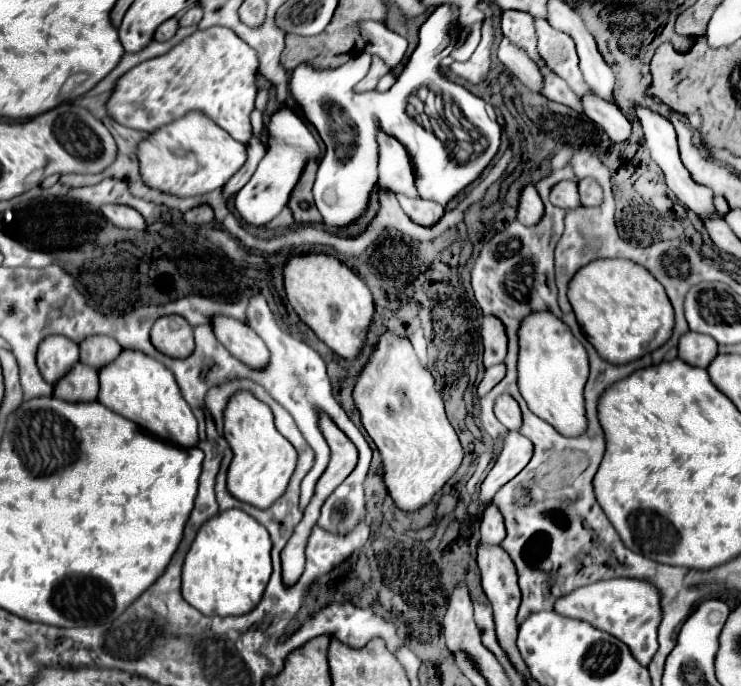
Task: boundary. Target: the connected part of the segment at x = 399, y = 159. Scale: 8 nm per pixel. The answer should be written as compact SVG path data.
M379 133L379 187L421 199L415 189L415 175L409 153L391 135Z

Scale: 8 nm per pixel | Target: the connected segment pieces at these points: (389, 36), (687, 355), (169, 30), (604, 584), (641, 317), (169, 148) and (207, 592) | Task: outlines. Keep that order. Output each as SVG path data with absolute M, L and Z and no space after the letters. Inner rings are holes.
M365 21L361 25L361 35L367 41L365 49L371 55L379 55L389 71L395 71L397 65L403 63L407 53L407 41L401 35L393 35L393 31L377 21Z
M689 331L679 339L679 359L693 367L707 369L717 355L719 355L719 345L713 337Z
M173 17L173 19L167 19L167 21L165 21L163 25L159 25L159 29L155 31L155 41L167 41L167 39L171 39L171 37L175 35L177 27L179 27L179 23L177 23L175 17Z
M635 579L597 581L559 597L559 601L555 601L555 611L563 617L587 621L589 625L617 637L631 649L633 657L643 667L649 667L653 655L659 649L657 627L661 619L661 607L659 607L659 591L651 583Z
M597 259L579 269L569 283L569 301L585 339L611 365L637 361L673 335L675 311L663 285L645 267L627 259Z
M187 113L183 119L179 117L163 125L159 131L155 129L147 139L143 139L139 143L137 157L139 171L147 187L185 199L207 195L227 185L227 181L247 161L247 147L219 129L205 113Z
M229 509L199 529L183 565L183 599L207 617L239 617L259 605L271 571L267 529L251 515Z

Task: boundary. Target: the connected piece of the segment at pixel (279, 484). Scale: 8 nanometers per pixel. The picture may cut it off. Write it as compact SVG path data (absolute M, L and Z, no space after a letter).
M239 391L237 395L231 397L231 401L225 409L225 439L233 451L233 461L227 471L227 491L243 503L249 503L263 511L269 509L287 491L289 479L291 479L291 475L295 471L295 463L297 463L295 447L275 429L271 409L263 401L255 399L249 391Z

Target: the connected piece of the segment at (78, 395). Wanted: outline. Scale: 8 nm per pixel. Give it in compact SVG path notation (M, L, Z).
M77 363L63 381L59 381L53 389L53 395L67 403L91 403L97 401L99 395L99 373L95 369Z

